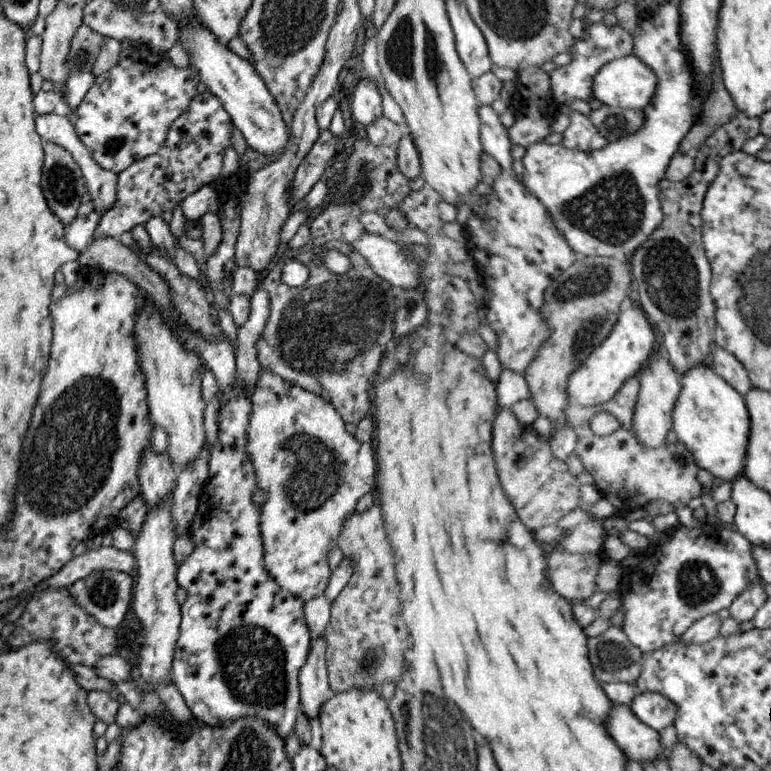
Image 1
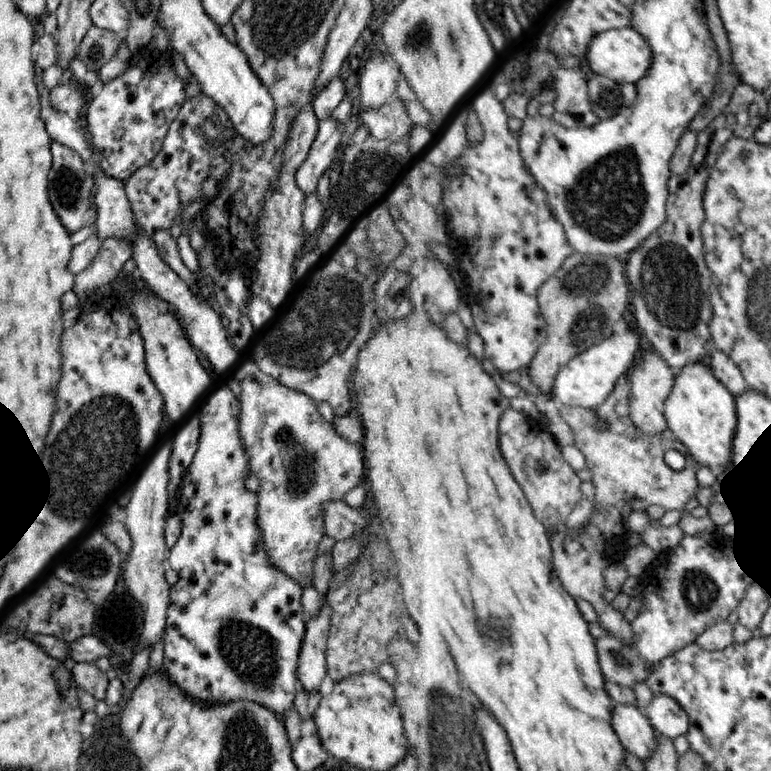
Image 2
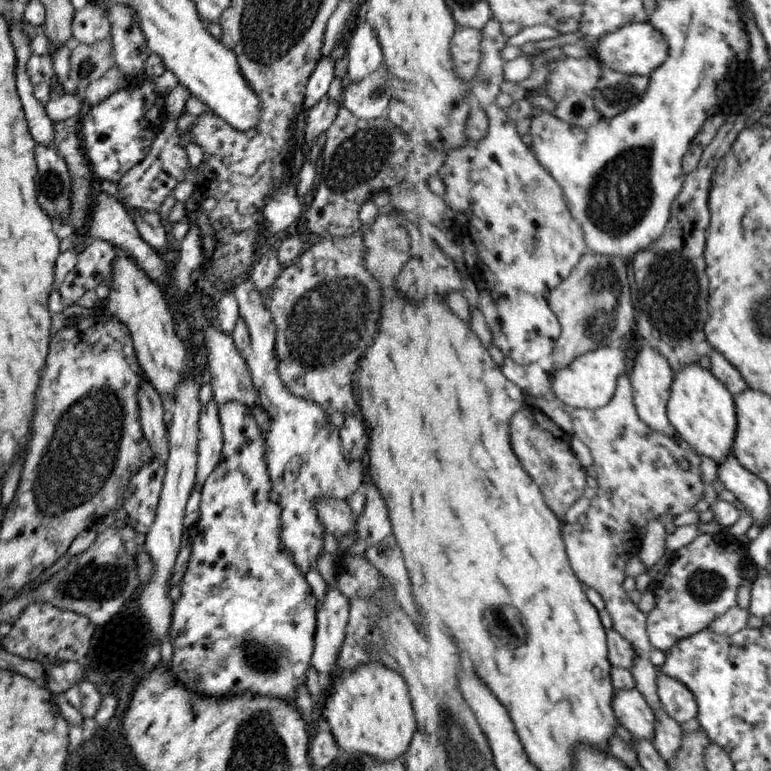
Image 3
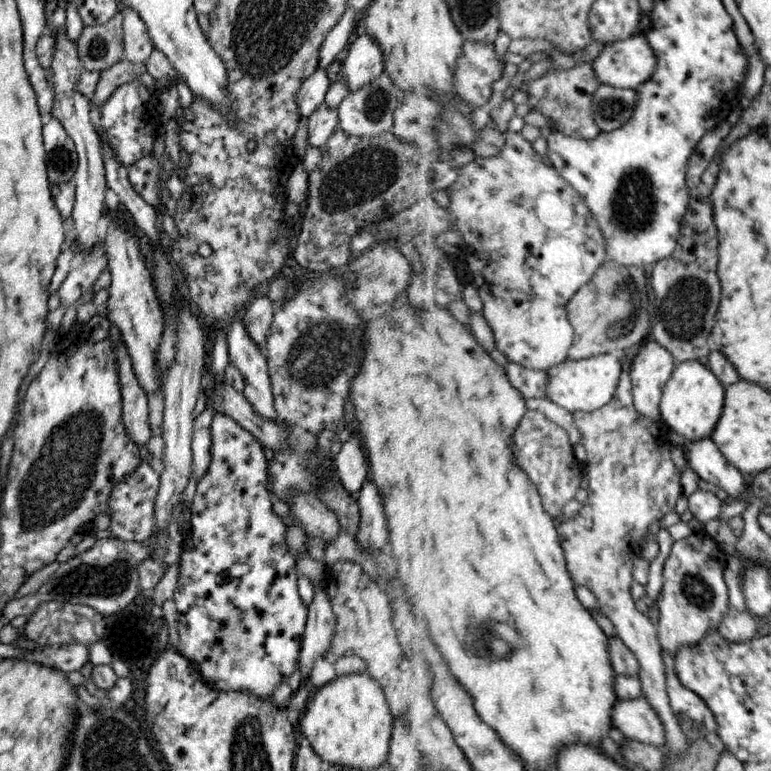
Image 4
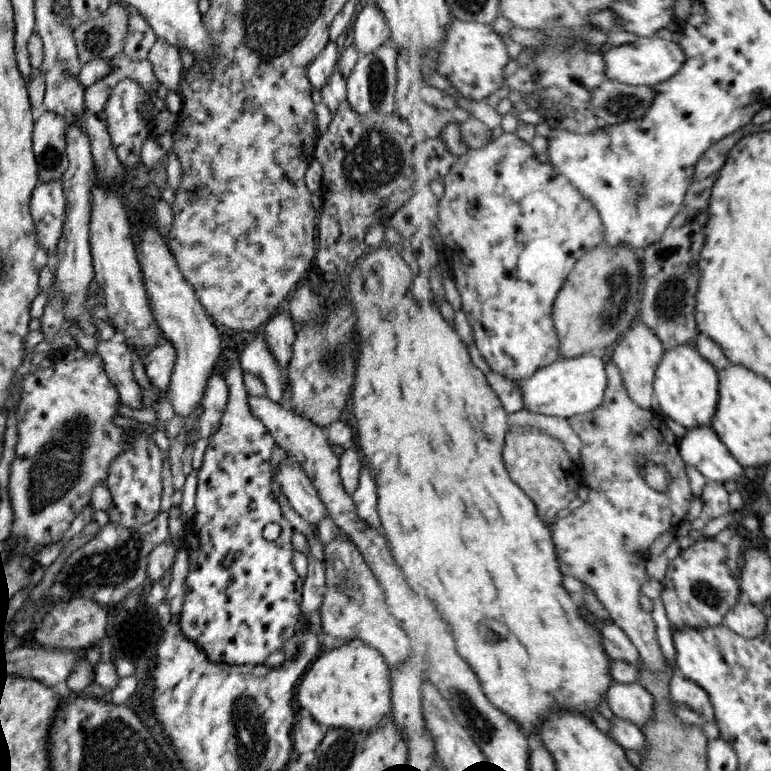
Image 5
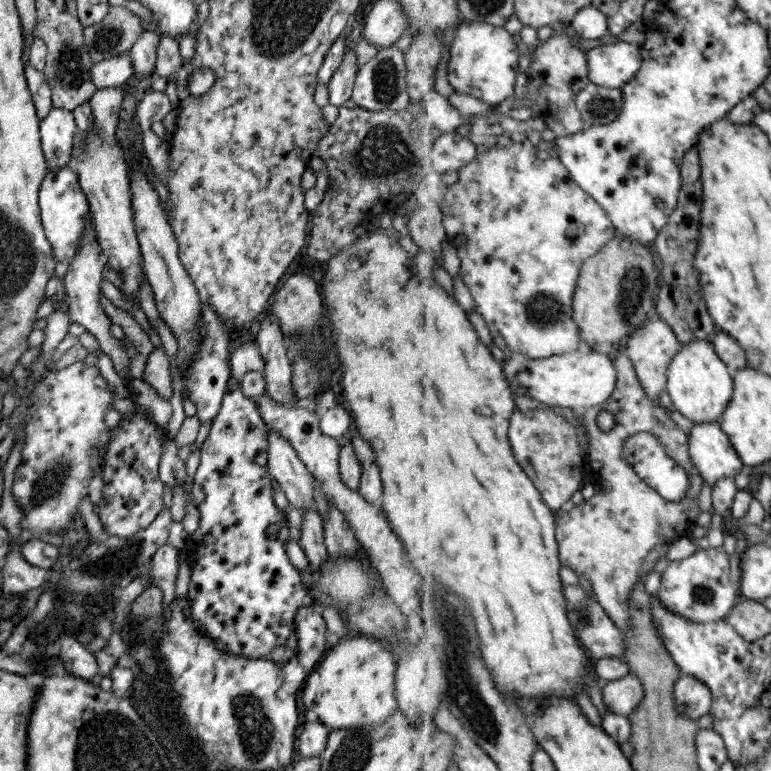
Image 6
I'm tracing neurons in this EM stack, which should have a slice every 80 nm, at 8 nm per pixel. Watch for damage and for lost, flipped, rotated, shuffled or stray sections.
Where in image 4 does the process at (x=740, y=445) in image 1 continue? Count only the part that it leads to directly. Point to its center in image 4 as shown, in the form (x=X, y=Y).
(x=693, y=404)

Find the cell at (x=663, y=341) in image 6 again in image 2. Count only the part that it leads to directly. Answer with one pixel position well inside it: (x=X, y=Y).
(x=651, y=384)

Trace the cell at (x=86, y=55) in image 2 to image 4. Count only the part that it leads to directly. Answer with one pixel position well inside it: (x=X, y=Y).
(x=99, y=47)

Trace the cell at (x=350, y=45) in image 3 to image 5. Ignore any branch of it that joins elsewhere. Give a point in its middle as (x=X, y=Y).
(x=370, y=30)

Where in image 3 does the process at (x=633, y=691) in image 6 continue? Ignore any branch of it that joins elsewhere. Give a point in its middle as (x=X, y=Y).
(x=633, y=711)

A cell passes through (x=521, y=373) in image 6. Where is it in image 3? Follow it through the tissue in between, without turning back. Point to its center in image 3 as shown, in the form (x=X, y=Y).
(x=590, y=383)

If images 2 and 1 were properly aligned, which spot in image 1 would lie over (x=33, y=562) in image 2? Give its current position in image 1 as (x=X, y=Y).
(x=9, y=566)

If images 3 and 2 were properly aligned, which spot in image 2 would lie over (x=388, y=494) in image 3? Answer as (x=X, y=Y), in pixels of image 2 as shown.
(x=381, y=491)

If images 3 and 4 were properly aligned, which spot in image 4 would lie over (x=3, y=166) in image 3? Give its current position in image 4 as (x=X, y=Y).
(x=11, y=149)

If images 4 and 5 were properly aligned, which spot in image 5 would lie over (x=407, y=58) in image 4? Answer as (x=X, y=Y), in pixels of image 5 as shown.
(x=404, y=40)

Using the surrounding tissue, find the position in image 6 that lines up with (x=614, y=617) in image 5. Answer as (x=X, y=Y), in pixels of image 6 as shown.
(x=613, y=618)

